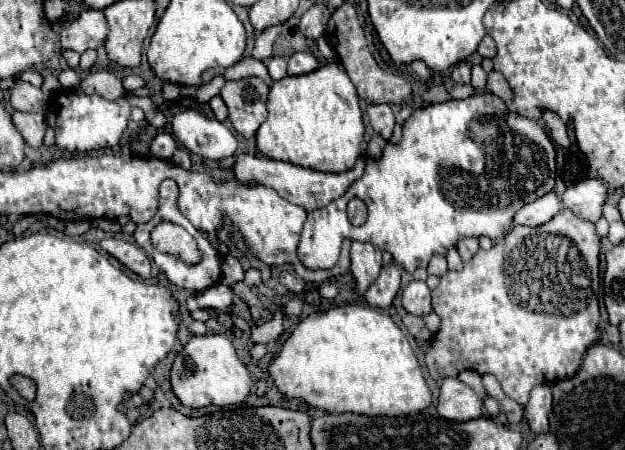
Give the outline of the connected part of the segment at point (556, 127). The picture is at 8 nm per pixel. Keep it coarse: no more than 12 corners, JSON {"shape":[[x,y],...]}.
{"shape":[[543,114],[551,140],[569,148],[567,128],[557,114]]}

